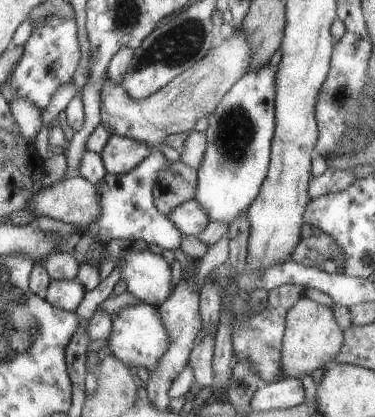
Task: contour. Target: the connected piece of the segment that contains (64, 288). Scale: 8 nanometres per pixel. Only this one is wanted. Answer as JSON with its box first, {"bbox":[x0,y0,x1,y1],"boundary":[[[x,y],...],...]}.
{"bbox":[41,278,85,312],"boundary":[[[75,278],[63,279],[63,281],[51,280],[41,297],[57,309],[73,312],[73,309],[81,301],[83,293],[85,290]]]}

